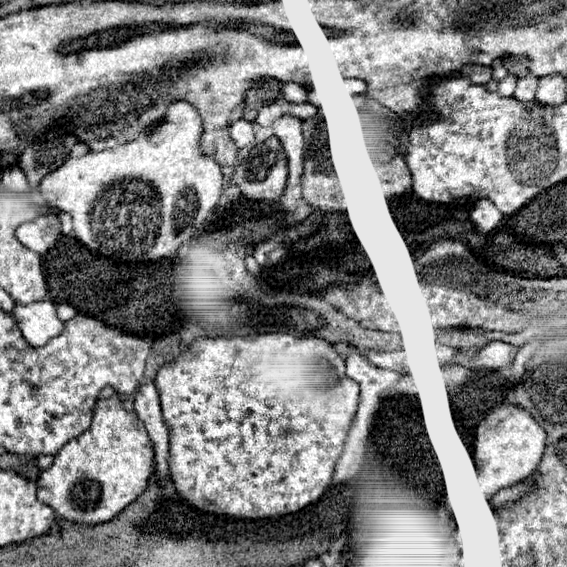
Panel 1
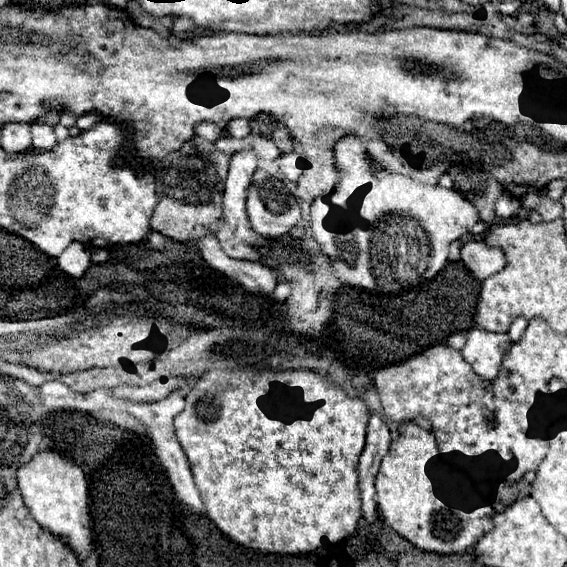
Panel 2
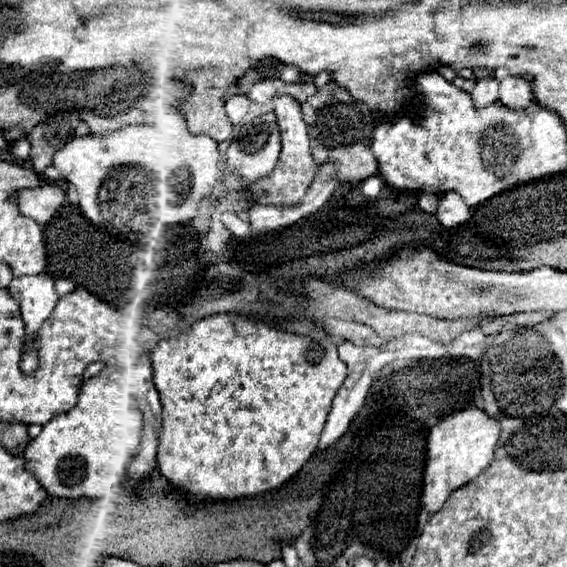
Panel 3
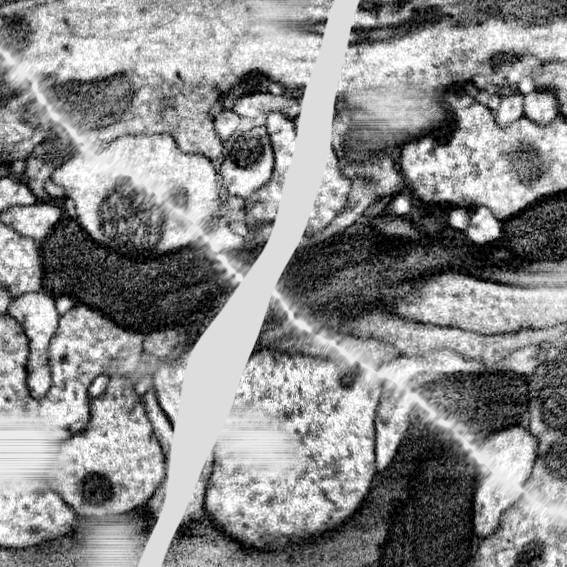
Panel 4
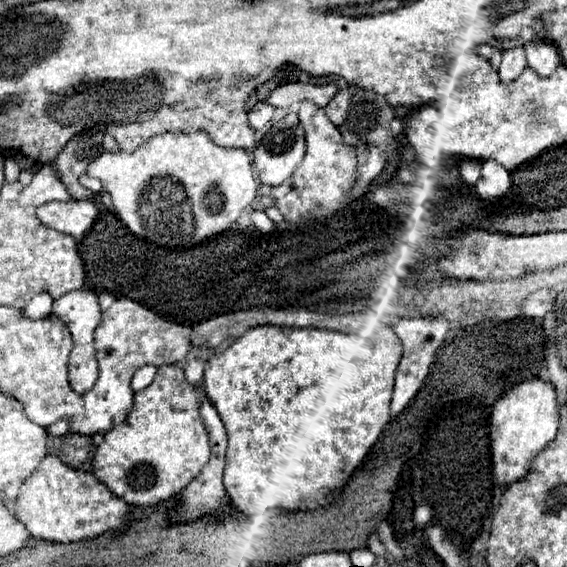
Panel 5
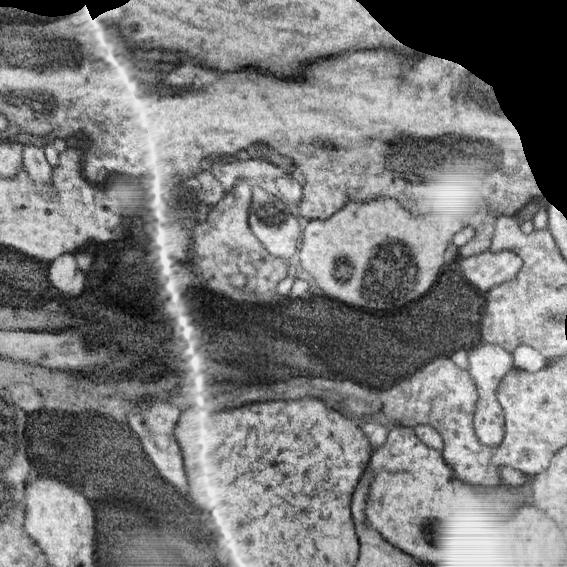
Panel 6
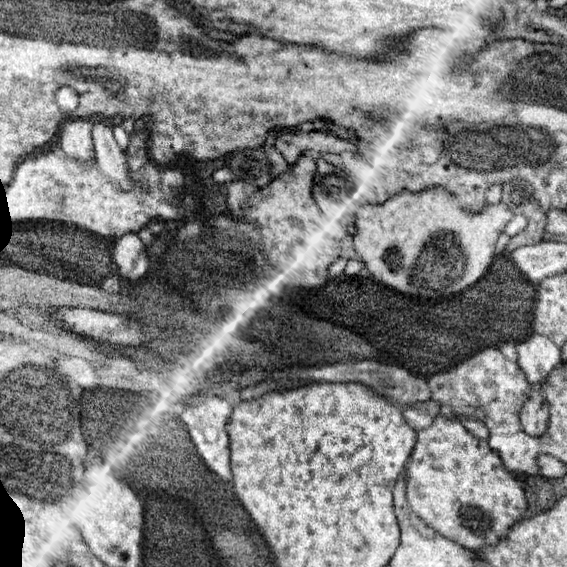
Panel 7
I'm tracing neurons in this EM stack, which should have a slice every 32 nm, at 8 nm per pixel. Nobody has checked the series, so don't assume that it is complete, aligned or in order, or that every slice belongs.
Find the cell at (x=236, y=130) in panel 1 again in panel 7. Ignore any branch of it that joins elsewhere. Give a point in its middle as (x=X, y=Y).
(x=353, y=161)

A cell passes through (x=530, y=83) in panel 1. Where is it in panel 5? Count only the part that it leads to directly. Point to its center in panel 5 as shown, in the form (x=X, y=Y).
(x=513, y=64)

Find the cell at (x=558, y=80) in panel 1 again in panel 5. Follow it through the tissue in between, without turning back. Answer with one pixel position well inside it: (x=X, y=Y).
(x=543, y=59)

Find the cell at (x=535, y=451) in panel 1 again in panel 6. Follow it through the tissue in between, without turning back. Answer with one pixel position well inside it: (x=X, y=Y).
(x=57, y=518)

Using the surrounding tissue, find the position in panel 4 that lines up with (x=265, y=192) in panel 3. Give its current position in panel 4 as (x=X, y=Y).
(x=264, y=206)

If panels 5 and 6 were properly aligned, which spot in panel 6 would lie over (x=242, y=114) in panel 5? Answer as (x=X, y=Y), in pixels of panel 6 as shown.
(x=306, y=183)

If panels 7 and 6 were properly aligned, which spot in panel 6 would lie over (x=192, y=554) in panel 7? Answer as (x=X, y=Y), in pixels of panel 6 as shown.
(x=147, y=562)

